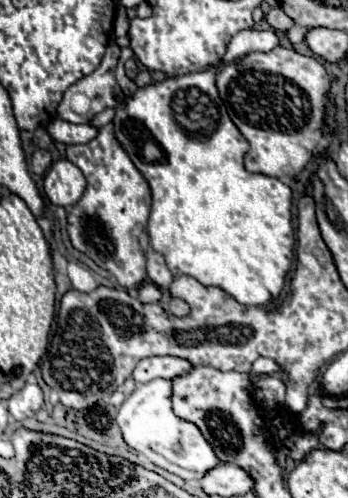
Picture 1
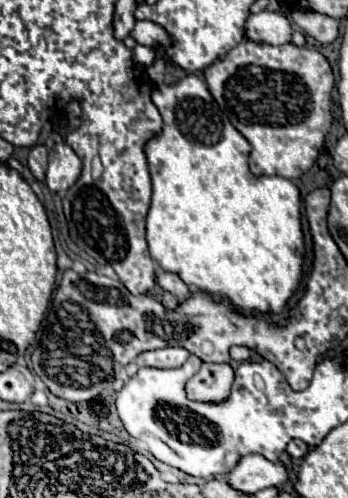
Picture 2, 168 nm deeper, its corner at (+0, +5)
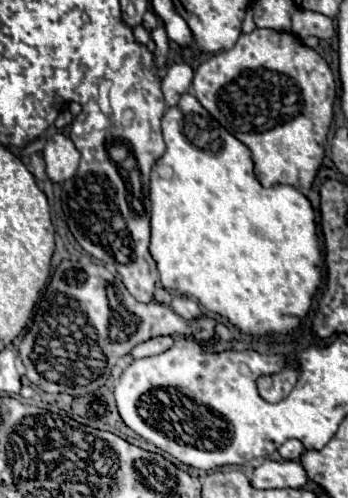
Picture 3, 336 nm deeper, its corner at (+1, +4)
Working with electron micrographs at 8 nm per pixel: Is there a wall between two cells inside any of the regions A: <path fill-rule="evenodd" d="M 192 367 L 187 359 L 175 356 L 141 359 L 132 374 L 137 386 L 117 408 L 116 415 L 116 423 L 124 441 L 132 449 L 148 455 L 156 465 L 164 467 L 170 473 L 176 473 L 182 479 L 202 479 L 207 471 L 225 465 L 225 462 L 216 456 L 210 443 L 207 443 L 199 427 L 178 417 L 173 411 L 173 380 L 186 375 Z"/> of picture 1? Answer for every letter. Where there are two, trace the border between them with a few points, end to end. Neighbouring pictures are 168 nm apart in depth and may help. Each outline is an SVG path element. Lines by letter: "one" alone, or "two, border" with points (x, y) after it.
A: two, border (172, 380), (156, 377), (137, 384)

